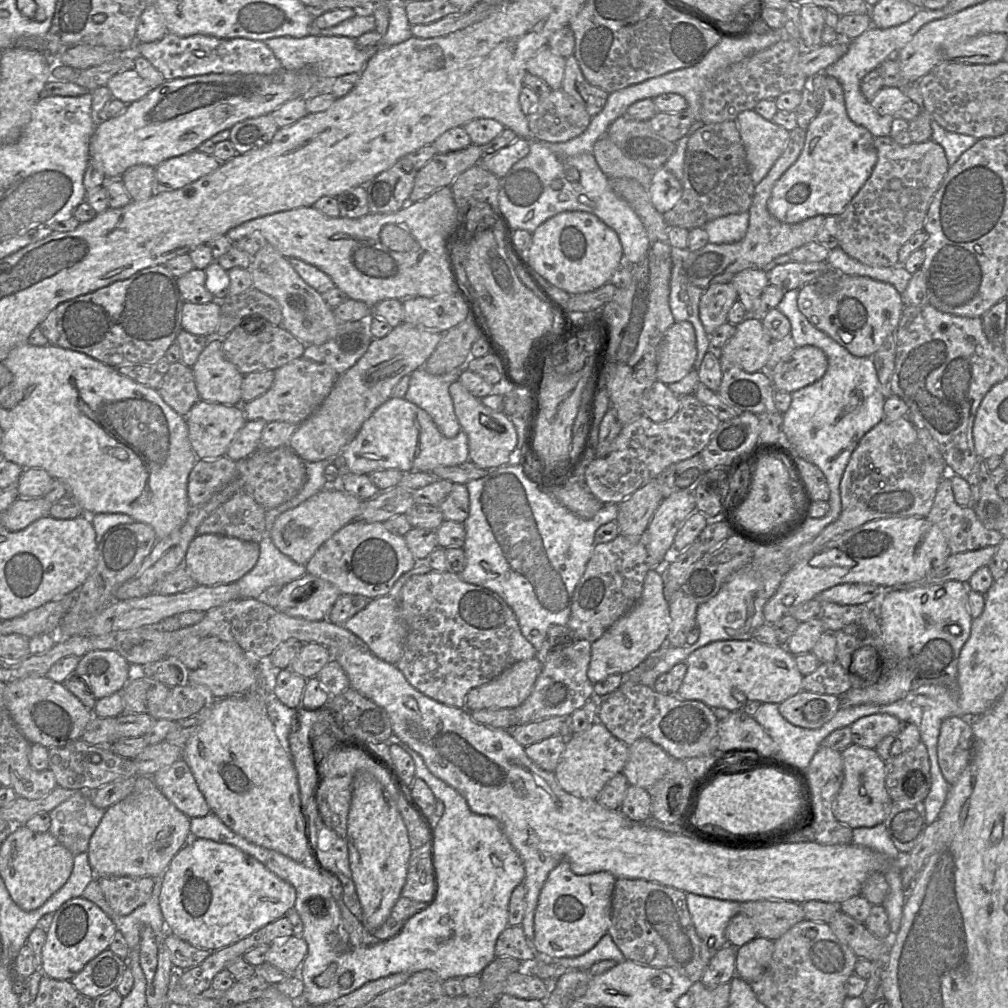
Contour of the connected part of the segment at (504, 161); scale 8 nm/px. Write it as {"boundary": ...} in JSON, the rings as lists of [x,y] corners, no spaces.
{"boundary":[[[517,138],[510,145],[494,154],[483,156],[477,165],[493,173],[498,179],[504,177],[512,166],[529,154],[530,140]]]}

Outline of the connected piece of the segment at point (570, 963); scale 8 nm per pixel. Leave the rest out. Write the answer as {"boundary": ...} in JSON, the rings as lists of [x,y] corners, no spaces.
{"boundary":[[[606,933],[599,942],[588,952],[576,957],[566,957],[553,960],[567,970],[569,969],[590,969],[590,967],[602,960],[613,960],[617,963],[623,962],[625,956],[618,946],[614,943],[609,933]]]}

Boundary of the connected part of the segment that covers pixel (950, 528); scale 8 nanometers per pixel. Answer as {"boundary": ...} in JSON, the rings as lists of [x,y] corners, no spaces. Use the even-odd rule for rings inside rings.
{"boundary":[[[946,465],[943,479],[936,491],[933,506],[926,518],[942,531],[951,554],[999,545],[1004,538],[999,531],[986,529],[976,515],[974,507],[961,507],[956,503],[950,480],[954,476],[956,476],[956,473]]]}

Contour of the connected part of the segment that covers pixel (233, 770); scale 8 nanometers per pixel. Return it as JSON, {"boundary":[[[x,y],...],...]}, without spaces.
{"boundary":[[[248,693],[244,696],[215,697],[193,717],[199,720],[199,725],[183,746],[182,759],[189,765],[211,812],[246,840],[275,850],[296,862],[311,863],[303,833],[305,818],[297,771],[291,753],[282,747],[275,733],[267,711],[266,696]]]}

